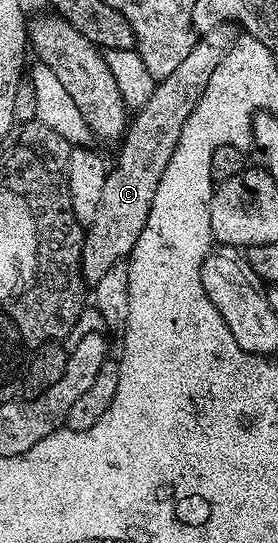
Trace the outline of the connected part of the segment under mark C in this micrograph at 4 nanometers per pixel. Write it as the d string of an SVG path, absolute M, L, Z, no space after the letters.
M230 22L211 26L211 30L200 33L196 46L183 58L178 66L167 78L156 81L151 98L142 108L136 109L135 115L128 121L124 137L120 141L121 153L117 156L117 165L106 171L101 182L101 197L99 210L95 210L95 218L84 229L83 250L81 251L81 277L86 285L92 286L107 274L116 264L122 263L129 252L139 242L139 234L143 234L143 226L147 226L147 214L151 210L151 202L155 202L155 190L159 190L159 178L163 178L163 170L167 170L167 162L171 162L171 154L175 154L175 146L179 146L179 134L183 134L183 122L191 118L191 110L203 98L203 90L207 90L207 82L211 82L211 74L215 74L215 66L227 58L231 46L235 46L239 28L236 23Z

